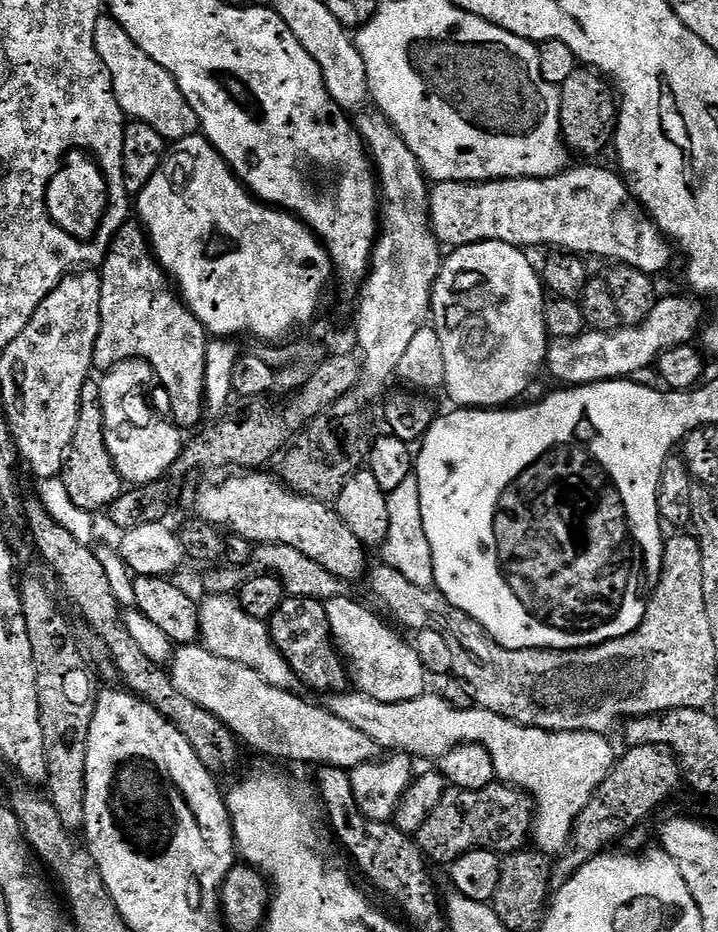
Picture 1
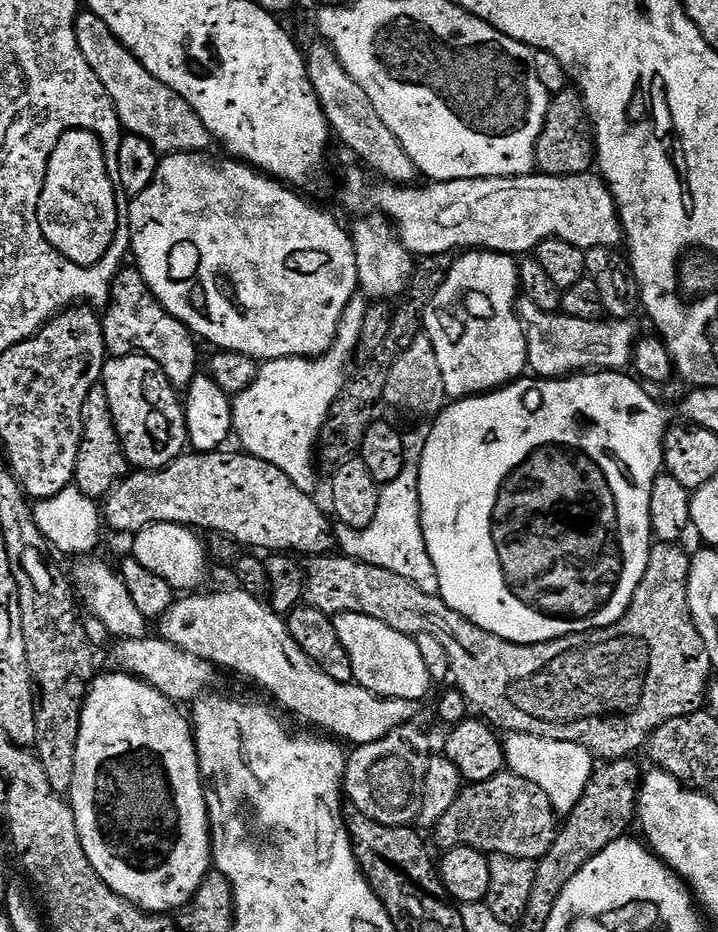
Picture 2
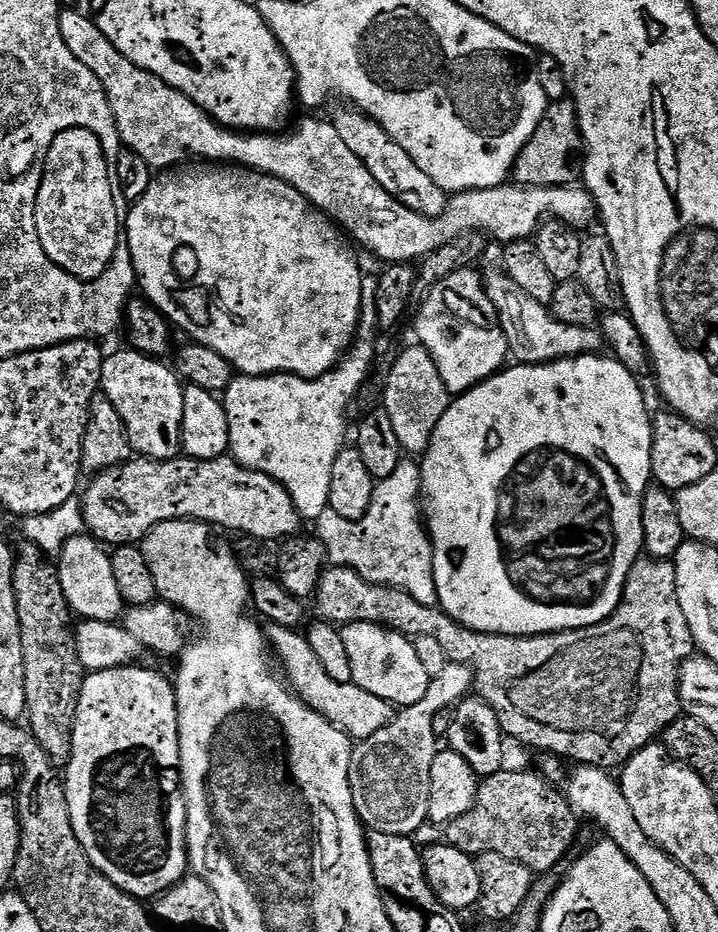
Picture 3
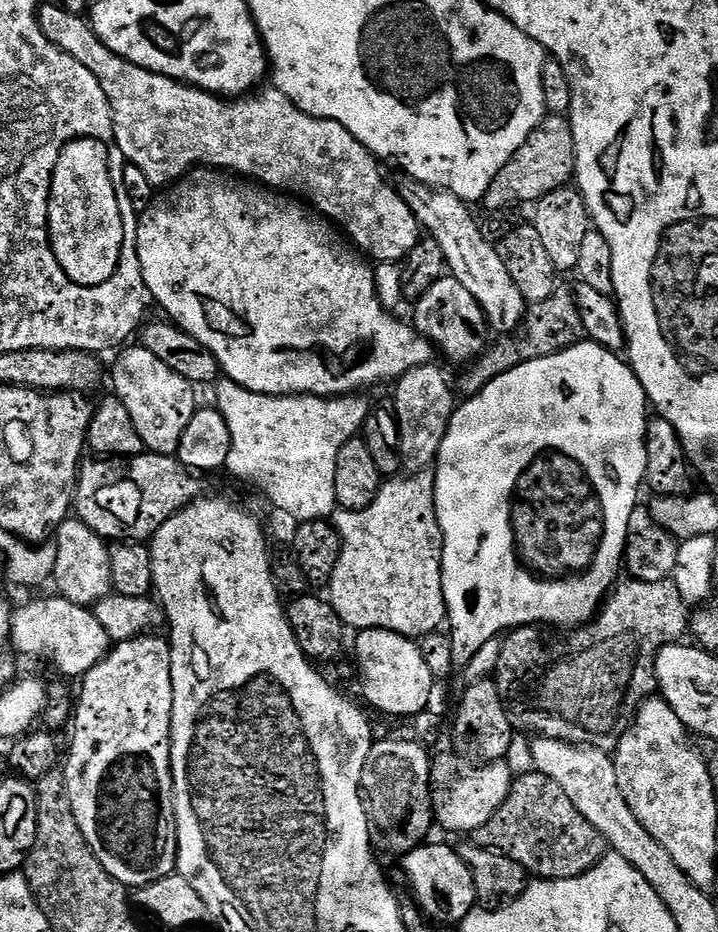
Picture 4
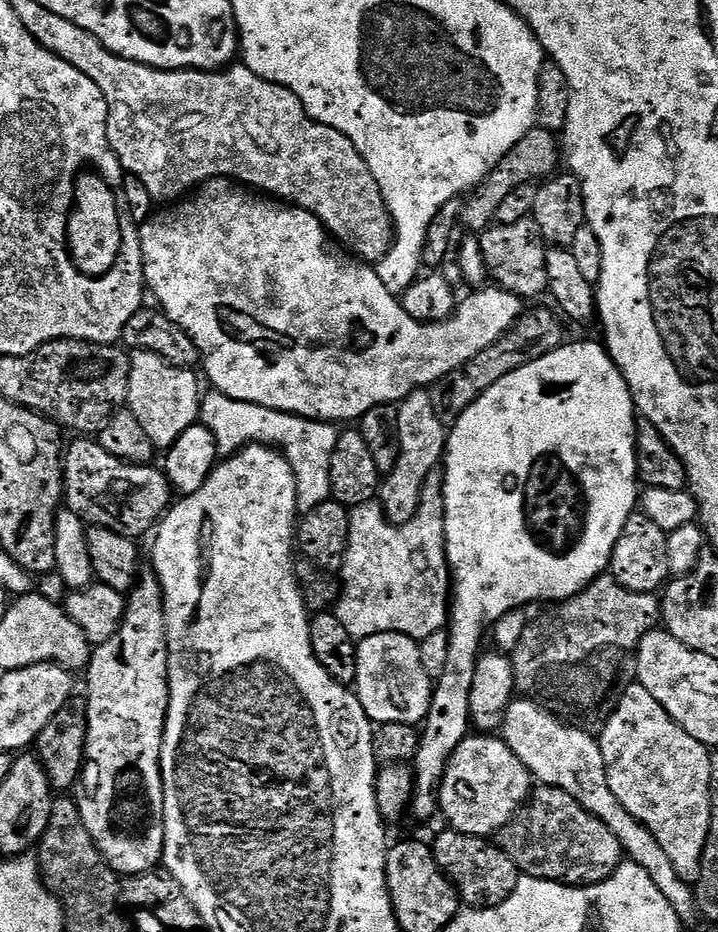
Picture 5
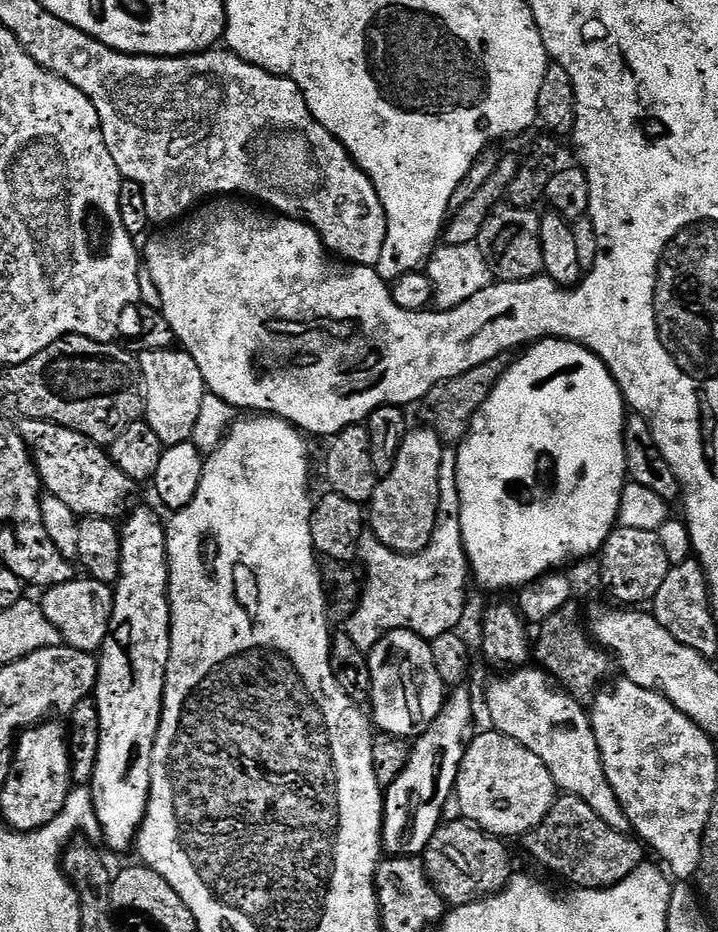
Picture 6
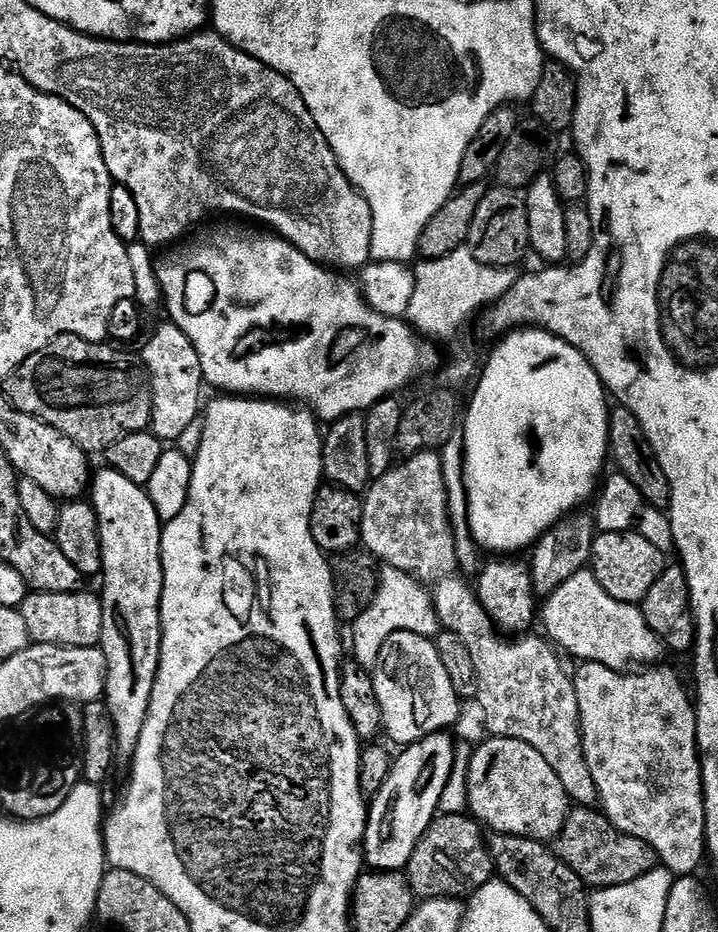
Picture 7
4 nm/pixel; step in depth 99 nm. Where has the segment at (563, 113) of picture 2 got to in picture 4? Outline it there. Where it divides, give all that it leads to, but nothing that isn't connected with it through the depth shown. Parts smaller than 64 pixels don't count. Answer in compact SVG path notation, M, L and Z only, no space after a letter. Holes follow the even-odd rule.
M545 115L540 125L533 130L530 138L518 146L518 150L498 170L494 182L486 190L482 201L492 212L500 212L503 208L512 208L521 200L528 206L535 205L550 190L569 187L573 183L576 174L576 147L574 146L574 134L572 133L572 121L568 116Z

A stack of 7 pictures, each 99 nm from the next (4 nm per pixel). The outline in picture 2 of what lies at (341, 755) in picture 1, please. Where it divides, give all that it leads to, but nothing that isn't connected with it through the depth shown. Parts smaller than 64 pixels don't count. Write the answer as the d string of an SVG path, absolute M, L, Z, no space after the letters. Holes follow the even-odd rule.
M149 634L143 640L121 639L117 644L119 645L116 648L116 660L119 671L127 672L129 676L140 677L173 702L192 702L203 697L211 689L208 687L211 686L212 679L218 675L214 665L198 658L198 654L190 654L187 650L174 646L174 642L156 634Z

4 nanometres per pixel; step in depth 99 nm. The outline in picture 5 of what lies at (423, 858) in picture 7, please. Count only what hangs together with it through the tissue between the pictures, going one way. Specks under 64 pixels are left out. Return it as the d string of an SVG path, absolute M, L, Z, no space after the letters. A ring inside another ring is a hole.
M449 830L435 837L434 851L440 869L456 885L461 901L468 906L493 908L506 902L506 898L514 894L522 875L520 869L501 848L482 836L467 836Z

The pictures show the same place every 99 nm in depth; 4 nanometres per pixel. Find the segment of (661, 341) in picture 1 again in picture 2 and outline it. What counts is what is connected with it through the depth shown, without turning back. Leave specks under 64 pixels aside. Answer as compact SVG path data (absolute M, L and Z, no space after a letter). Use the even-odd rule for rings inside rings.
M526 298L516 301L516 315L526 334L528 368L537 377L559 380L573 374L586 372L618 372L627 369L632 362L638 331L628 318L587 320L570 318L563 311L547 312L542 306L534 306Z

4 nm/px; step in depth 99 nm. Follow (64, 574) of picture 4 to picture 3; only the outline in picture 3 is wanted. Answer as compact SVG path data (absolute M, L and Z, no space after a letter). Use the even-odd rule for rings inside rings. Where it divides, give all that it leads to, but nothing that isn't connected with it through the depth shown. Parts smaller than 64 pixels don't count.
M91 535L70 538L58 555L63 593L73 613L81 621L116 622L126 611L124 598L114 578L114 566L109 549Z

